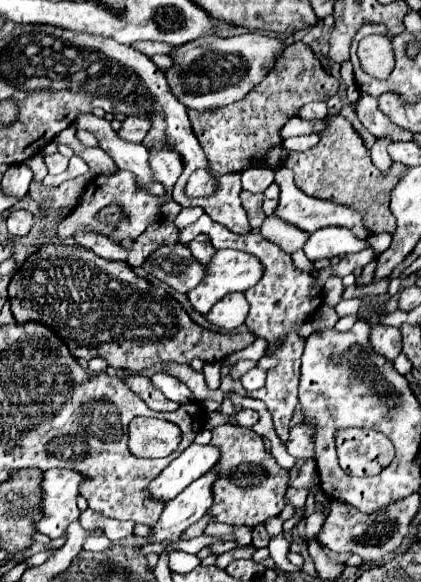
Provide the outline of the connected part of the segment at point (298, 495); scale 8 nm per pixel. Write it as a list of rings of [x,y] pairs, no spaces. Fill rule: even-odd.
[[[288,487],[285,493],[285,502],[291,504],[294,508],[305,506],[308,491],[305,488],[296,489]]]

